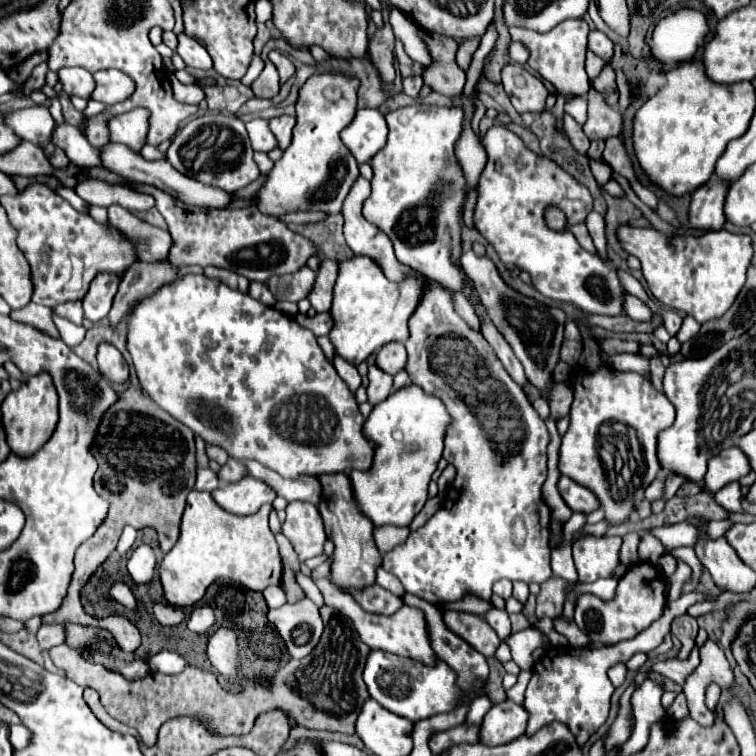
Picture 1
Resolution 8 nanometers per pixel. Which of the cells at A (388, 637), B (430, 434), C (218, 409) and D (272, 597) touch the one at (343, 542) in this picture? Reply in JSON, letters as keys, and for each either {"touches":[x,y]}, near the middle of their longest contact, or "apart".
{"A":{"touches":[336,586]},"B":{"touches":[356,504]},"C":{"touches":[332,472]},"D":"apart"}

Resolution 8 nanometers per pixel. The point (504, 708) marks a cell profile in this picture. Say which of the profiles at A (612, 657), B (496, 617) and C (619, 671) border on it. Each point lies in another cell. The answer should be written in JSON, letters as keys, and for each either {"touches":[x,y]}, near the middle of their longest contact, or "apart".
{"A":{"touches":[527,716]},"B":"apart","C":"apart"}

